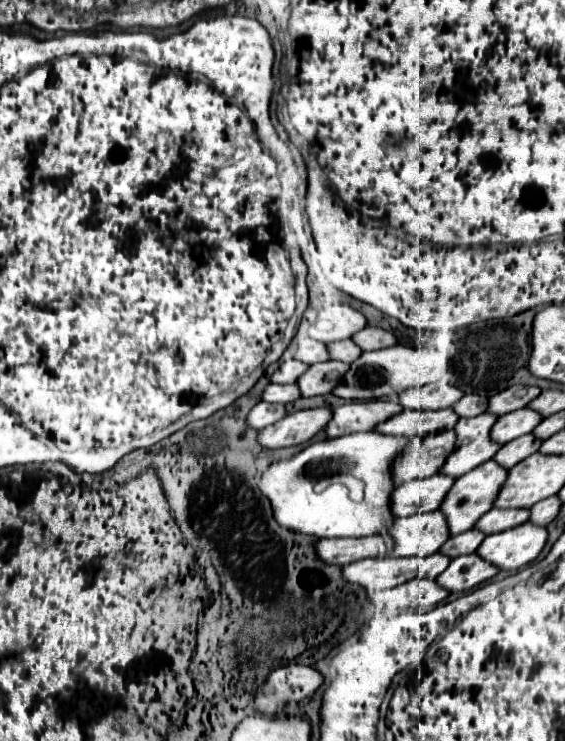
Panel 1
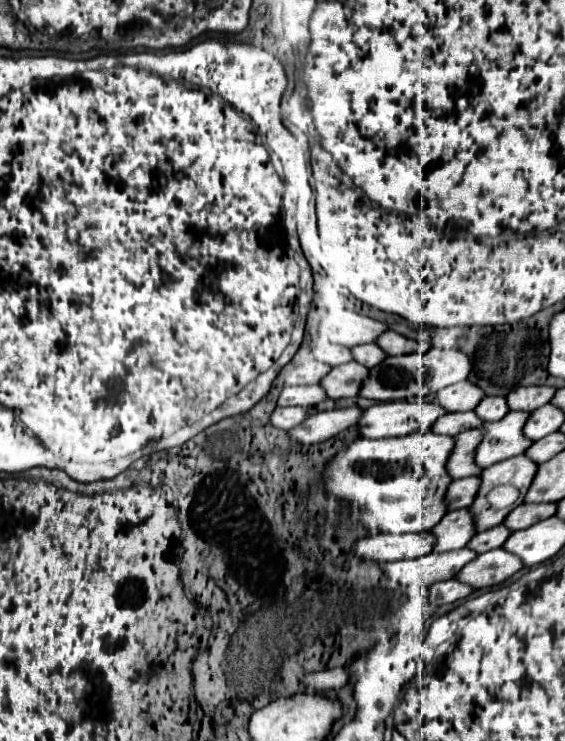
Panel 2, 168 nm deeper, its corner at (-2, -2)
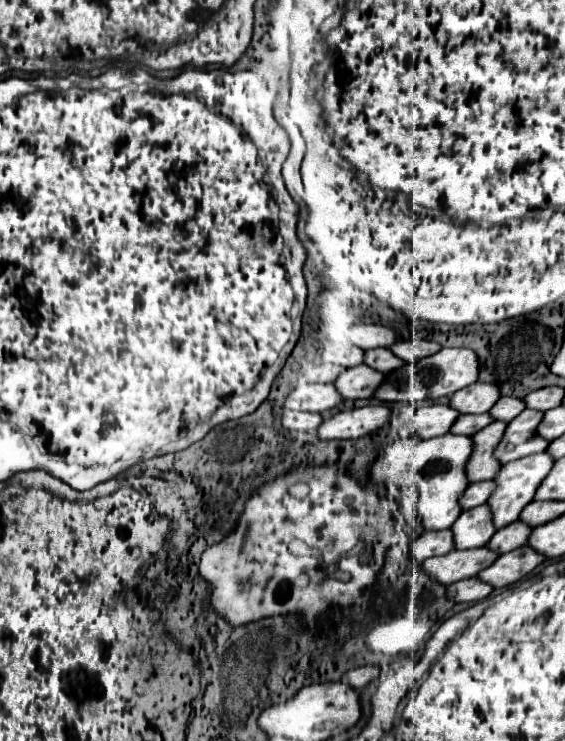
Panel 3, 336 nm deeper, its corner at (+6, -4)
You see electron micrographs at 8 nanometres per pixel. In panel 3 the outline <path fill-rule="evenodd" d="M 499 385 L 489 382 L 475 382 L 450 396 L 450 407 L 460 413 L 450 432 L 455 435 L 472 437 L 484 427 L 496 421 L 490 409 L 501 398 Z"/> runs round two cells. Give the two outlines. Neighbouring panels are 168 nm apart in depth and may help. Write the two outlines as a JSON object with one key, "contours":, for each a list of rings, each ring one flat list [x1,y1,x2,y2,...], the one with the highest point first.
{"contours":[[[475,382,450,396,450,407,462,414,490,413,490,409,501,398,499,385,489,382]],[[490,413,482,414,462,414,453,423,450,432,455,435,464,435,472,437,474,433,477,433,484,427,491,425,496,421]]]}

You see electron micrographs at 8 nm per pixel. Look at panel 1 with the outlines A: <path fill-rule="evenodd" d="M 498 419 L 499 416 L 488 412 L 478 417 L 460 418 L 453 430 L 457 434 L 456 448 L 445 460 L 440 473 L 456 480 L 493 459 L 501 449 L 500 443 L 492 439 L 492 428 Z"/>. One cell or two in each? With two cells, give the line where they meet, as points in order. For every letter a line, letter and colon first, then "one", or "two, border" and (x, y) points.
A: one

